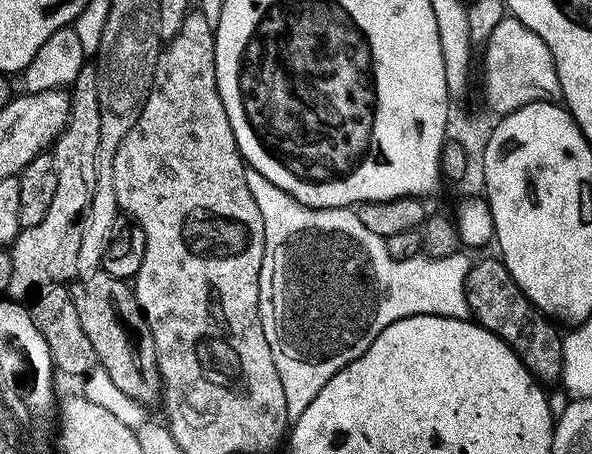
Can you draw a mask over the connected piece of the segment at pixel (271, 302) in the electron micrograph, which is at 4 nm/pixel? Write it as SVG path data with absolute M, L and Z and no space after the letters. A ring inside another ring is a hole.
M246 166L245 176L247 189L251 189L259 213L263 213L265 252L259 273L261 324L267 345L271 345L271 357L275 357L275 369L279 369L283 397L287 397L287 417L291 421L298 419L303 409L315 401L315 393L319 393L339 369L359 358L387 325L416 315L470 318L465 278L471 259L465 253L438 259L422 253L410 259L396 259L387 253L387 245L379 233L371 233L371 229L362 225L353 207L315 209L299 205L299 201L271 185L254 167Z

